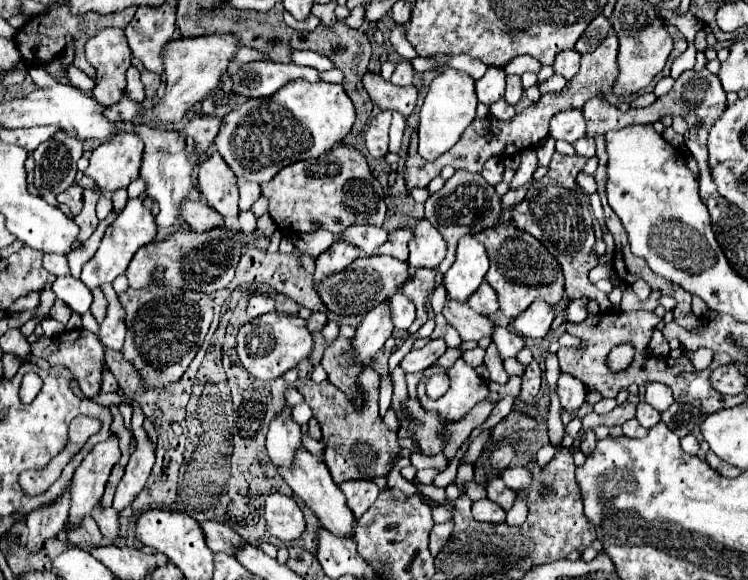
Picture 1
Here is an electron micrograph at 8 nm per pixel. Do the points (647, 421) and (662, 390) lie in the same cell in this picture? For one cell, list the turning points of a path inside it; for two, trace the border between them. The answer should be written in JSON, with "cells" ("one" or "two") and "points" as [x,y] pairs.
{"cells":"two","points":[[643,398],[648,404],[650,404],[650,406],[653,406],[654,408],[656,408],[656,410],[658,410],[658,412],[661,413]]}

